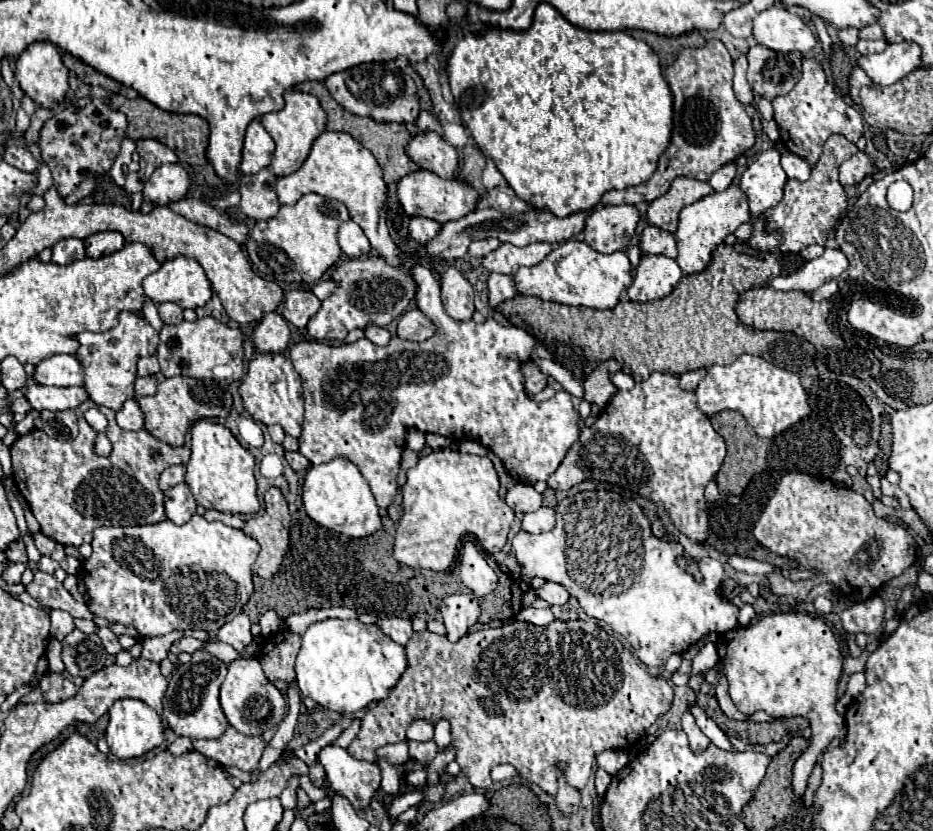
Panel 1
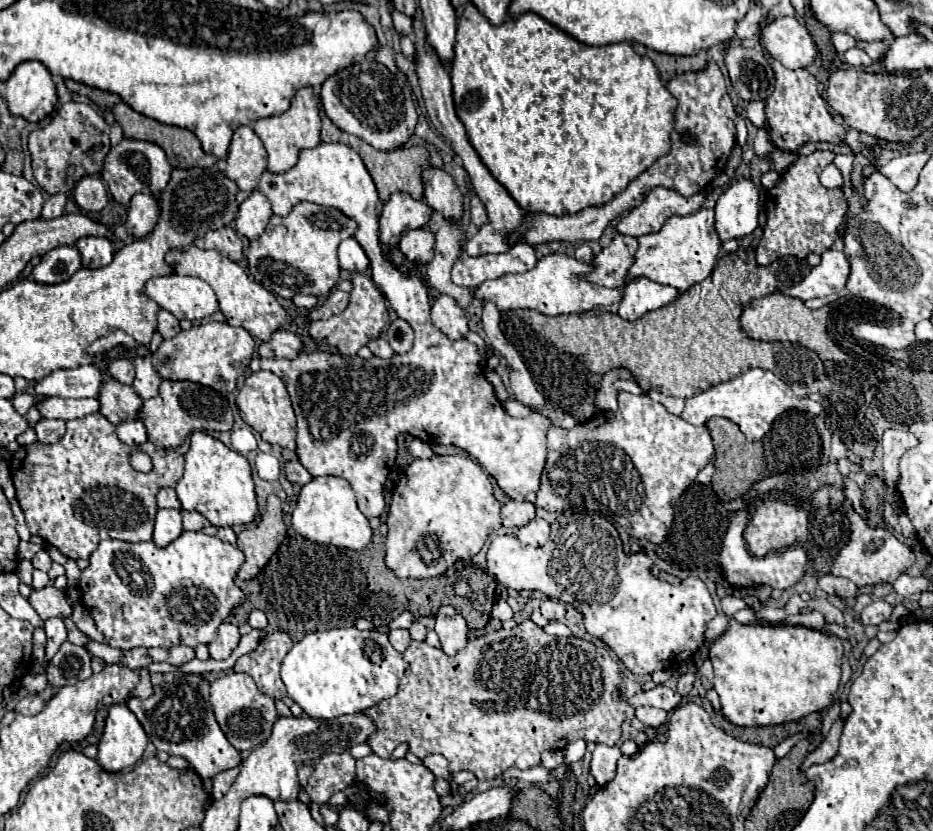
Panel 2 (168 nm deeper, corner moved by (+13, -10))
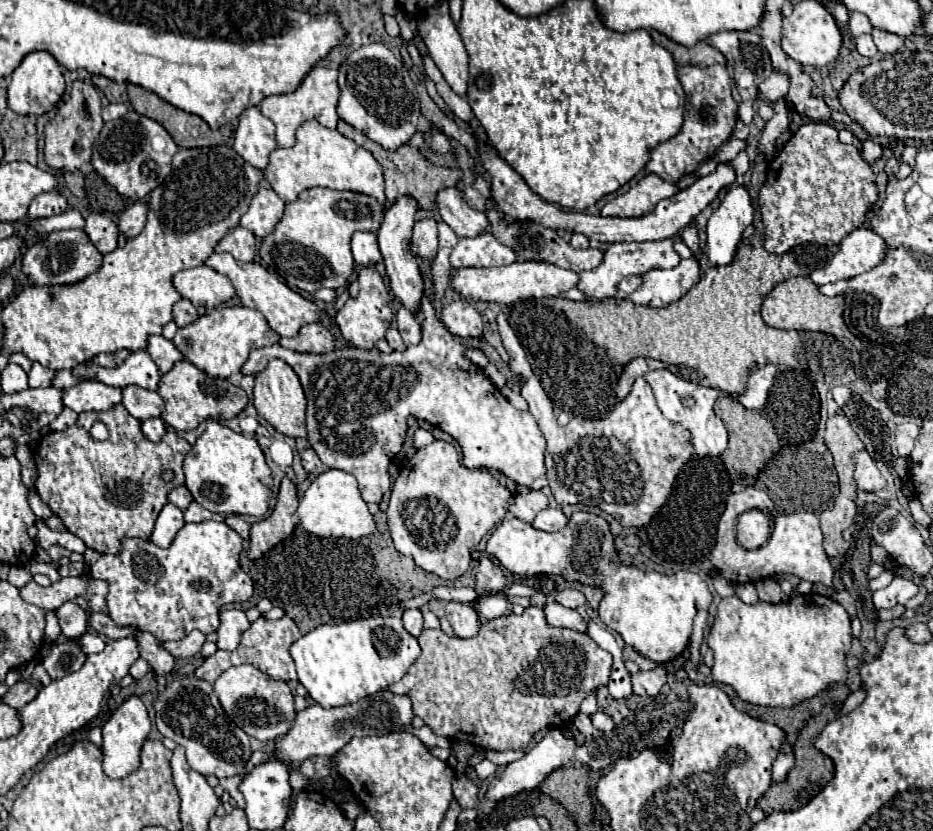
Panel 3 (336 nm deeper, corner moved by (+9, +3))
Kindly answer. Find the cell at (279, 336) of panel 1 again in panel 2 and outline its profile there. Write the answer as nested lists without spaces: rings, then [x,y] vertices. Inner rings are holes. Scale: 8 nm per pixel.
[[[282,328],[282,330],[276,330],[268,342],[262,342],[258,346],[258,354],[262,358],[274,358],[274,356],[296,358],[300,352],[300,346],[302,346],[300,336]]]

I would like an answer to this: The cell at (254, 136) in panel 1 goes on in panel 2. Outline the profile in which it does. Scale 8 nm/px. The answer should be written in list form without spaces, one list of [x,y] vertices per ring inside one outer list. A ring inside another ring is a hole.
[[[240,126],[230,144],[224,174],[238,184],[240,190],[254,190],[258,178],[266,170],[266,150],[250,126]]]

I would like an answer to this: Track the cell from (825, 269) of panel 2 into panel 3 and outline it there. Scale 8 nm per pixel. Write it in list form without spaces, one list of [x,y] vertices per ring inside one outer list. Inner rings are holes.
[[[860,227],[840,243],[840,251],[830,259],[830,263],[824,269],[814,271],[810,279],[816,285],[852,279],[882,263],[886,253],[888,253],[886,241],[872,229]]]

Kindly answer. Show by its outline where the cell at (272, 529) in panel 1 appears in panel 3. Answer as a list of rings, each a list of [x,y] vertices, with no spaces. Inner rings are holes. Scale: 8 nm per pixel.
[[[284,479],[280,485],[278,501],[272,515],[264,521],[258,521],[250,529],[250,551],[248,559],[260,559],[274,545],[292,535],[294,527],[300,523],[296,517],[298,509],[298,489],[290,479]]]

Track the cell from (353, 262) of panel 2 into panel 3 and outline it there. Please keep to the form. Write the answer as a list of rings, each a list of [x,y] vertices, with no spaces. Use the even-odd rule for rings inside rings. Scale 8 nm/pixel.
[[[354,233],[352,237],[352,255],[358,265],[374,267],[382,261],[382,253],[378,249],[378,241],[374,233]]]

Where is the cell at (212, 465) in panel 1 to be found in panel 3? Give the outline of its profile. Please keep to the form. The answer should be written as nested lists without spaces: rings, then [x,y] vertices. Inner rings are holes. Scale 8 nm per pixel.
[[[208,421],[206,431],[198,437],[192,451],[184,459],[186,487],[194,501],[212,513],[224,515],[254,515],[262,517],[268,511],[270,493],[264,479],[270,477],[270,467],[258,445],[250,435],[232,431],[226,425]]]

